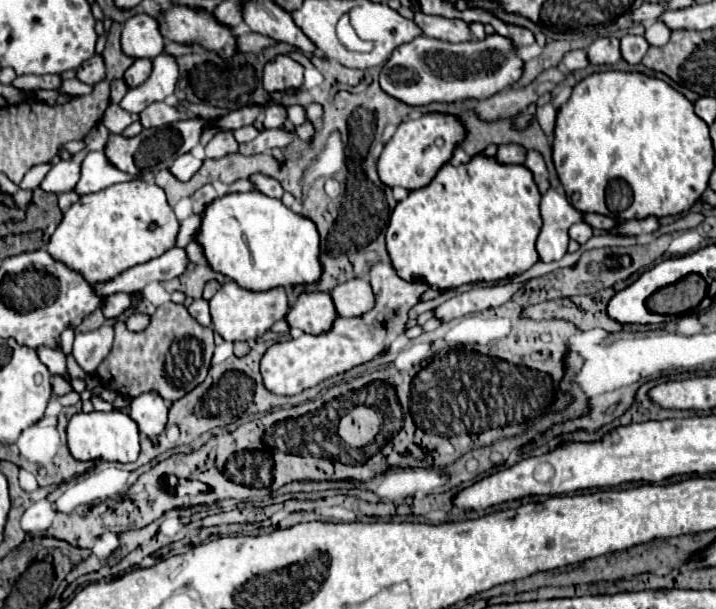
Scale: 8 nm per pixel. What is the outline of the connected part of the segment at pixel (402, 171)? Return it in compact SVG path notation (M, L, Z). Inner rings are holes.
M423 114L417 120L401 122L397 132L393 134L393 138L385 144L381 158L377 162L377 172L379 172L381 182L389 188L401 186L405 190L419 190L419 188L427 186L435 178L439 168L451 160L453 148L463 138L465 138L465 130L453 116ZM437 138L443 140L443 146L435 144Z

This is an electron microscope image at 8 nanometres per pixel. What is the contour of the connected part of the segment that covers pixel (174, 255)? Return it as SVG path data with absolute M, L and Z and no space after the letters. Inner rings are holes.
M171 248L159 258L153 258L145 264L139 264L139 266L133 266L111 280L97 282L93 286L93 290L97 292L99 298L107 298L115 292L135 294L151 282L163 282L163 280L171 280L171 278L179 276L185 270L185 266L187 266L185 250L183 248Z

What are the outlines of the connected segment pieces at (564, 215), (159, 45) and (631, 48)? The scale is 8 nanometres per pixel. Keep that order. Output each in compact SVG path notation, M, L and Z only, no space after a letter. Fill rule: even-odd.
M549 190L543 198L541 198L541 218L543 218L543 228L541 234L537 238L537 252L541 262L555 262L563 258L563 238L567 238L567 230L571 224L575 222L583 222L583 214L579 210L575 210L571 206L571 202L567 200L565 194L557 194L555 190Z
M149 14L131 16L123 24L121 48L131 58L155 58L163 52L165 38L157 28L157 20Z
M623 36L621 38L621 52L623 52L623 58L629 62L629 64L637 64L641 62L641 58L645 56L649 44L643 36Z

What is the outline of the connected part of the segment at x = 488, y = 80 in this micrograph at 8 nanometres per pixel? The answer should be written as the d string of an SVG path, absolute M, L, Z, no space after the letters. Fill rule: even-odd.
M497 32L487 34L483 40L467 40L461 44L417 36L409 44L393 50L381 70L379 82L389 96L409 106L425 106L431 102L451 104L471 98L491 98L521 80L521 72L525 72L525 62L517 56L517 44Z

